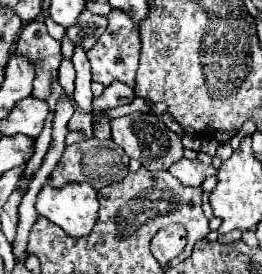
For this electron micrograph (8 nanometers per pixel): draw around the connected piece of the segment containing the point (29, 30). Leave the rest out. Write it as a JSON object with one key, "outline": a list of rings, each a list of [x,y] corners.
{"outline":[[[32,21],[18,37],[16,55],[24,55],[36,65],[32,97],[46,99],[50,95],[52,77],[58,77],[58,65],[62,59],[60,41],[48,35],[46,25],[42,21]]]}

